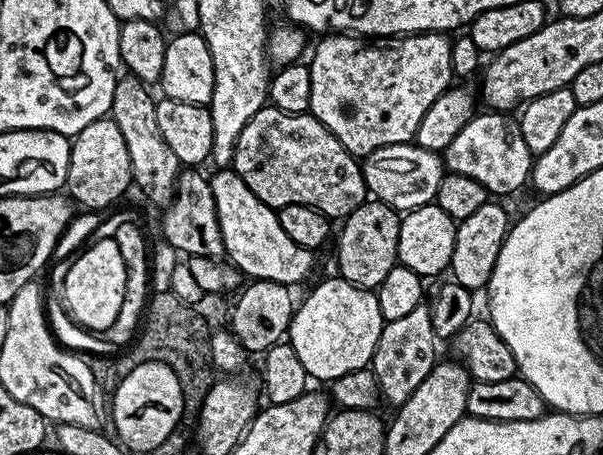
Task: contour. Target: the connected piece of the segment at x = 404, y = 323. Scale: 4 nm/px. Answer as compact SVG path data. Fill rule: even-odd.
M427 303L416 306L402 318L388 320L383 323L382 333L376 342L372 367L378 383L378 390L383 401L391 406L408 402L408 398L416 391L416 386L428 378L439 359L439 341L432 330L430 308Z

